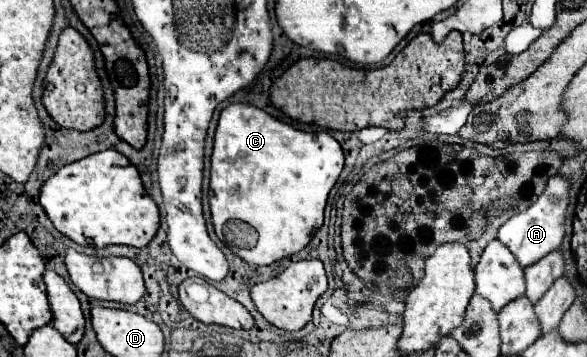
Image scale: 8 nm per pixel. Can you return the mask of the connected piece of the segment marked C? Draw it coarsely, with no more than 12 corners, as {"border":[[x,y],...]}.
{"border":[[254,105],[218,119],[208,203],[254,265],[322,227],[342,147]]}

